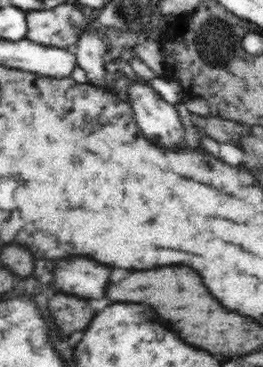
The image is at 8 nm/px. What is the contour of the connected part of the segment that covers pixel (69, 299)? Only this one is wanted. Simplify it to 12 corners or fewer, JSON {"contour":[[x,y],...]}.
{"contour":[[56,293],[48,313],[57,335],[85,329],[93,319],[87,301]]}

